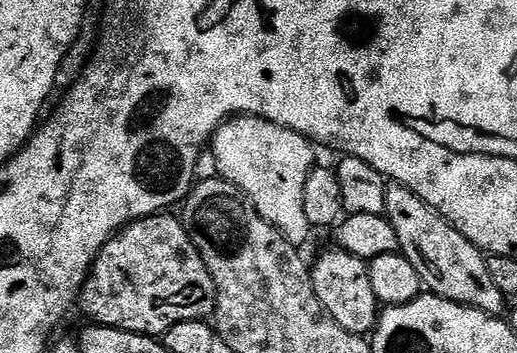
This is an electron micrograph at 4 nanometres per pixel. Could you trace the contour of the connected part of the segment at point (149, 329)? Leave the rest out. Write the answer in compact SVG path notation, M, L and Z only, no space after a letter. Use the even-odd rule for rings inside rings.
M164 212L155 217L130 221L124 229L109 238L109 242L99 251L93 270L81 288L79 309L80 305L90 317L90 322L128 333L164 335L168 329L175 327L175 323L183 323L187 319L203 321L212 318L217 312L217 288L195 243L187 235L180 216Z

